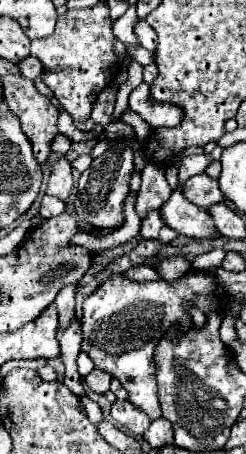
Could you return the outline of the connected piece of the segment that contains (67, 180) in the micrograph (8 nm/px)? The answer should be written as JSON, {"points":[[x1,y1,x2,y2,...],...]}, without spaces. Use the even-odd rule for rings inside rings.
{"points":[[61,157,53,163,51,167,51,177,49,177,49,187,47,187,47,195,53,195,61,201,65,201,71,195,73,189,73,175,71,175,71,163]]}

